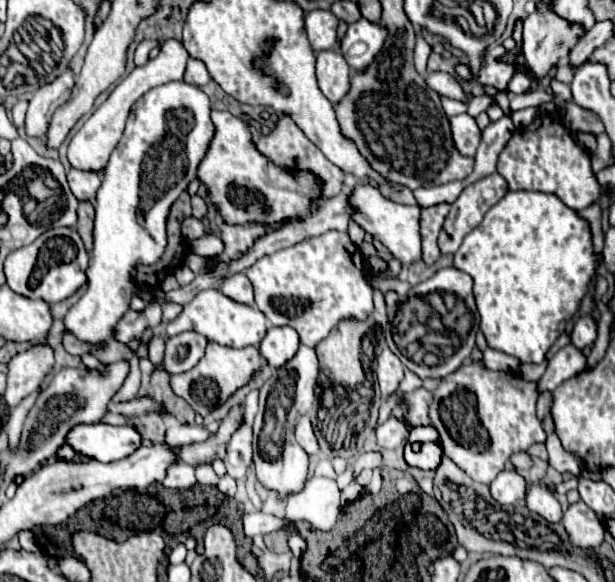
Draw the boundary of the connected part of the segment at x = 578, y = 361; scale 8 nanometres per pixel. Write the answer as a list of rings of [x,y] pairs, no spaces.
[[[572,343],[562,347],[548,363],[546,373],[538,381],[538,391],[554,391],[560,383],[572,379],[574,375],[582,373],[586,369],[586,359],[580,349],[576,349]]]

